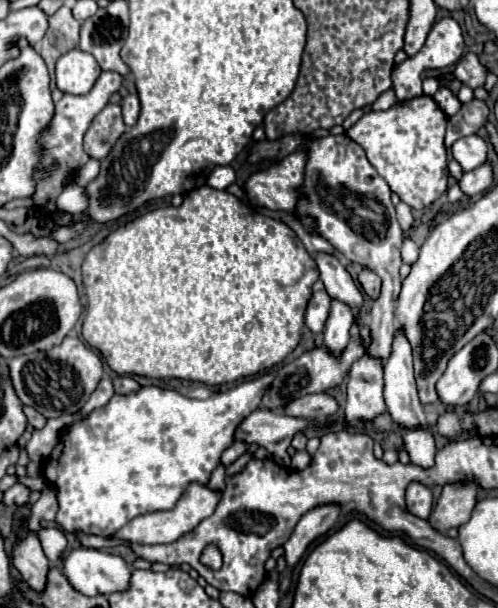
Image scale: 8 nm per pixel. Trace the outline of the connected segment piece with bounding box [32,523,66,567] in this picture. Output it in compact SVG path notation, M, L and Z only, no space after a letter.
M40 523L32 527L32 531L38 533L38 539L42 543L42 549L46 557L58 567L58 559L62 559L62 551L66 549L66 537L58 527L42 527Z

